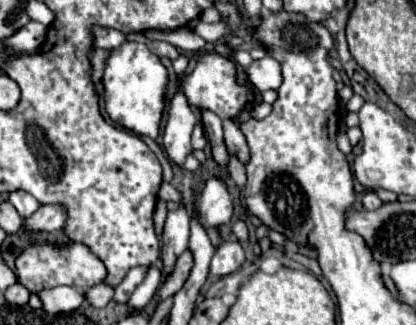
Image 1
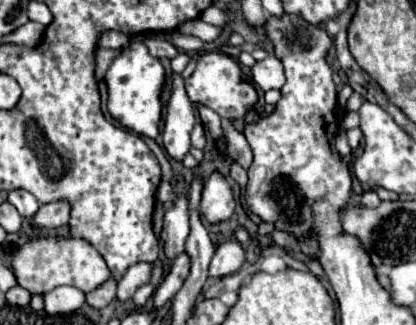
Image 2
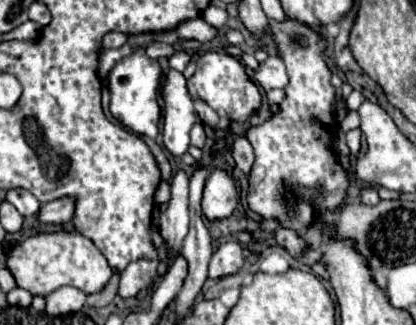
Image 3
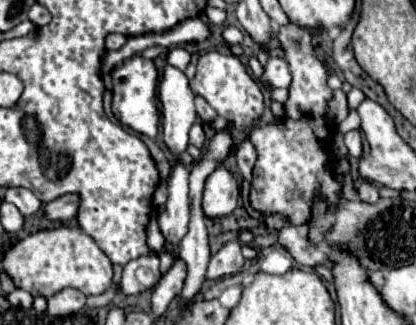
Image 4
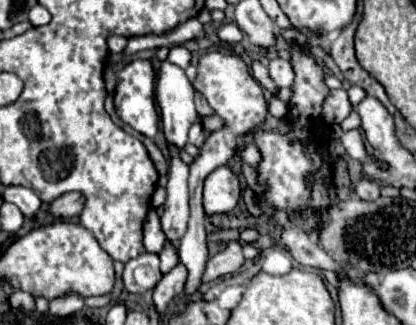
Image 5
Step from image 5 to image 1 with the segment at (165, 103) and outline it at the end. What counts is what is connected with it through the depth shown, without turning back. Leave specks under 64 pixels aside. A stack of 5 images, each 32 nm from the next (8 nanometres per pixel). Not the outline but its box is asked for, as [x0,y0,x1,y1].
[164,92,196,166]

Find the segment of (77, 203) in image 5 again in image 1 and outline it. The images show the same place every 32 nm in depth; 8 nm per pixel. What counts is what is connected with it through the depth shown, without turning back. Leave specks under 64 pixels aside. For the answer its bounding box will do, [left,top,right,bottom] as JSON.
[24,206,66,232]

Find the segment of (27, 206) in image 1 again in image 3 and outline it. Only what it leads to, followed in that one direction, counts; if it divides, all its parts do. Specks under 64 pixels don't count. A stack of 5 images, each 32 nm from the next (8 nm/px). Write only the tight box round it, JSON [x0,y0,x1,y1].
[6,188,40,216]

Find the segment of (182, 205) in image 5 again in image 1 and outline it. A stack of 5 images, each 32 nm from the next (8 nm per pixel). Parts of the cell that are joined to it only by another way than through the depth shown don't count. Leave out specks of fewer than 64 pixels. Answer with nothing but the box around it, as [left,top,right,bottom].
[162,206,190,276]

